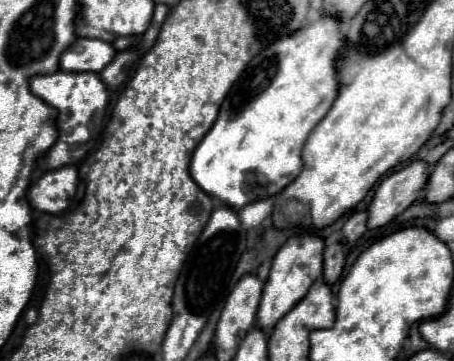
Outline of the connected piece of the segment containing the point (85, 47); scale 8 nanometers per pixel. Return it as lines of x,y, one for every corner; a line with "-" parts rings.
80,37
60,55
60,71
100,73
114,59
114,55
116,55
114,47
108,45
106,41

